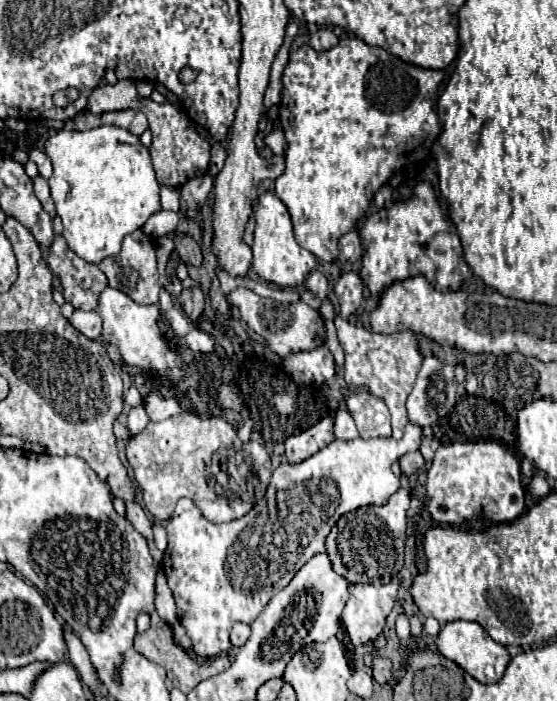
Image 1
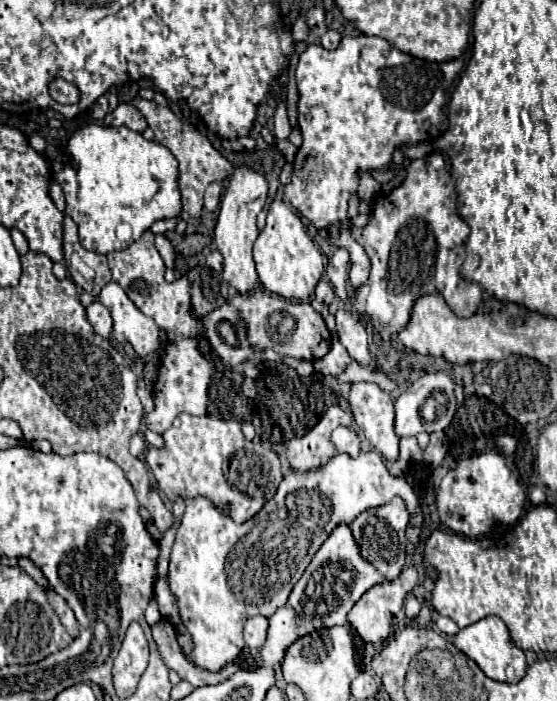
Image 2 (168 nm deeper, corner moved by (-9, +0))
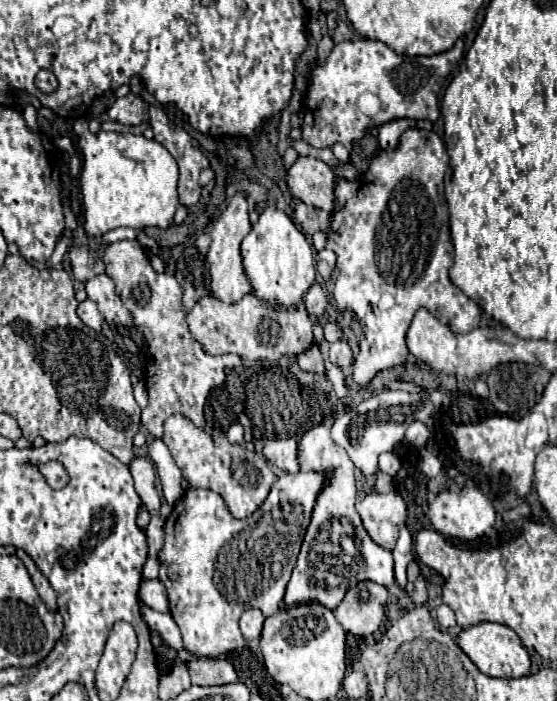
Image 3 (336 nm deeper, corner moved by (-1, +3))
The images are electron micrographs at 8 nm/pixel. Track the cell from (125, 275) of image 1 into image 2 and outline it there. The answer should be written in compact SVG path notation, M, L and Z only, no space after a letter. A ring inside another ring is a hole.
M146 231L138 241L134 241L124 251L114 251L108 255L108 265L112 279L126 291L134 305L148 317L156 321L160 329L168 335L166 355L161 362L157 381L154 385L154 411L144 415L146 427L164 433L180 413L204 415L208 407L208 385L212 377L210 361L198 351L198 337L202 335L202 323L190 315L190 282L186 276L181 280L166 283L164 261L154 247L154 233Z

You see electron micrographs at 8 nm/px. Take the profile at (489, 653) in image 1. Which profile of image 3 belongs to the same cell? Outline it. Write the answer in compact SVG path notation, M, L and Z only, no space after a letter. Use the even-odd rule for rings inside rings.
M480 622L476 626L470 626L466 630L460 632L458 636L458 646L466 652L466 656L478 666L480 672L488 674L488 676L512 676L512 678L520 678L530 674L530 656L526 652L526 648L522 646L518 634L504 626L504 624L494 624L494 622Z

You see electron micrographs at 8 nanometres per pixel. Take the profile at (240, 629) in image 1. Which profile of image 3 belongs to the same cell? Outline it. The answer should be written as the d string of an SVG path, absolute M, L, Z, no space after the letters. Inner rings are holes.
M250 608L240 616L240 630L242 630L246 640L260 638L262 624L264 624L264 616L262 616L262 612L258 608Z

